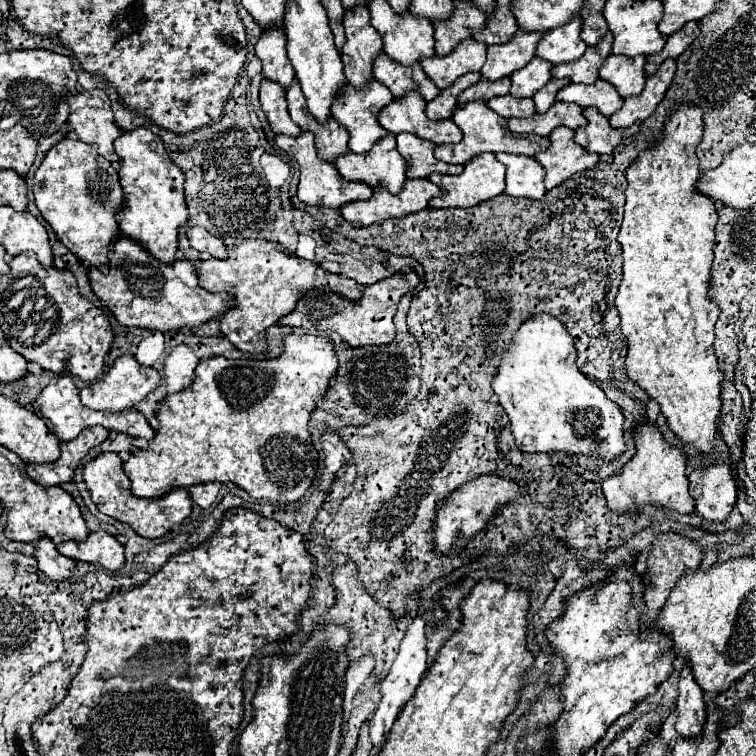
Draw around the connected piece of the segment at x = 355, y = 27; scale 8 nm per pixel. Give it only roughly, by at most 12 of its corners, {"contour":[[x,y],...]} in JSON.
{"contour":[[368,9],[346,11],[344,75],[354,89],[372,81],[382,37]]}

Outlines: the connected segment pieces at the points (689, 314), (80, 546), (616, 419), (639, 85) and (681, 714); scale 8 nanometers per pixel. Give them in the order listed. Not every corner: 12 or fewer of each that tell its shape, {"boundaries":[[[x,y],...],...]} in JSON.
{"boundaries":[[[702,109],[628,169],[626,371],[712,457],[714,201]],[[106,531],[58,547],[64,557],[116,573],[124,547]],[[550,315],[492,379],[524,453],[610,463],[622,411]],[[610,55],[600,79],[622,99],[642,93],[646,83],[642,55]],[[688,665],[680,673],[678,735],[698,737],[706,703]]]}

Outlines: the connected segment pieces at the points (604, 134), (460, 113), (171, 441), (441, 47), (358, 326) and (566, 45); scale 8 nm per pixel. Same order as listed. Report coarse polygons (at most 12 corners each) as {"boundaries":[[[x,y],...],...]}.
{"boundaries":[[[586,107],[588,125],[574,139],[588,153],[610,155],[640,123],[628,129],[610,127],[598,109]],[[486,103],[458,107],[464,139],[438,145],[434,157],[466,165],[480,153],[530,155],[548,137],[510,133]],[[326,335],[204,359],[168,395],[136,497],[236,483],[290,505],[318,471]],[[454,3],[448,21],[434,21],[436,55],[482,31],[486,17],[472,5]],[[396,273],[362,301],[308,291],[280,325],[338,333],[350,347],[394,341],[418,275]],[[582,17],[546,31],[536,55],[552,65],[580,59]]]}

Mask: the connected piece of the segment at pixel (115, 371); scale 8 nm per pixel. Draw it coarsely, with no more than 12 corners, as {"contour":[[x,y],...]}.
{"contour":[[134,355],[80,391],[96,411],[134,409],[160,385],[152,367]]}

